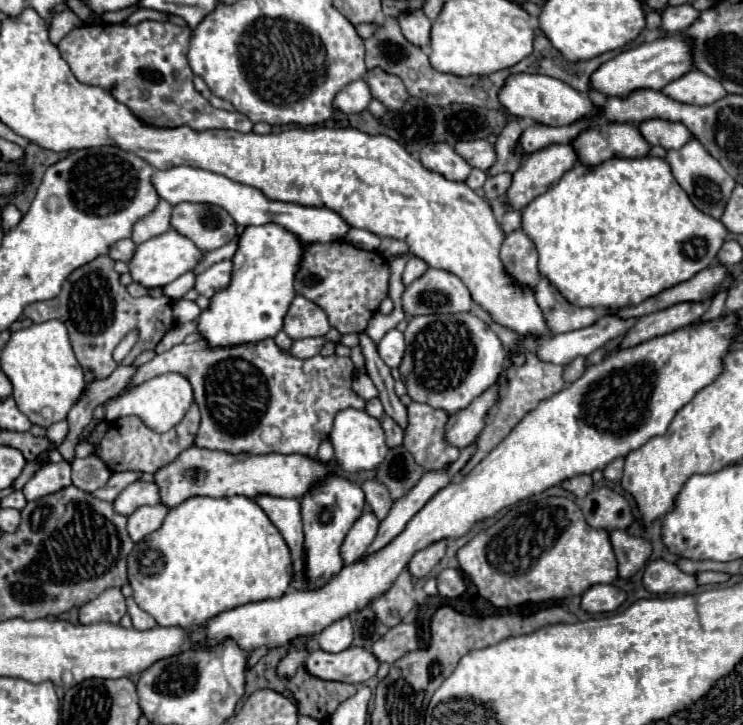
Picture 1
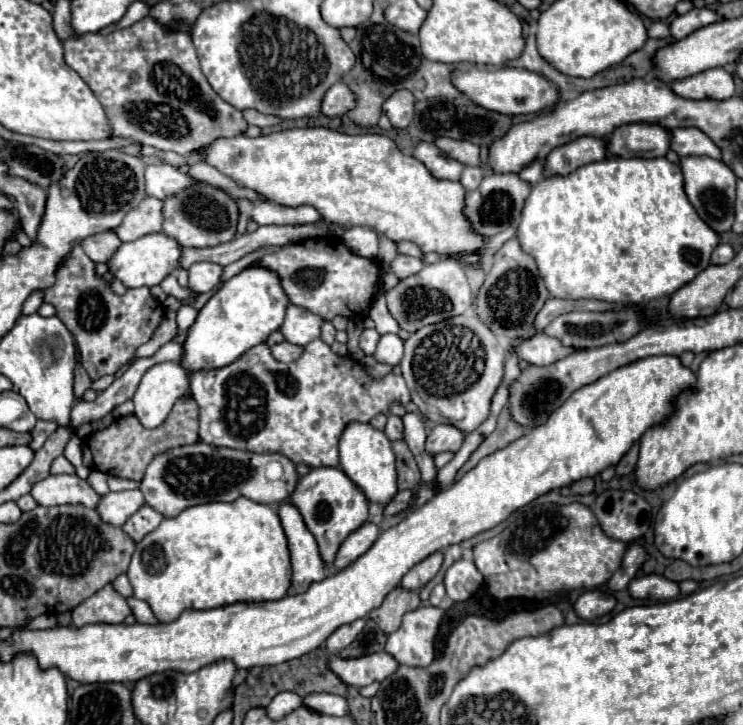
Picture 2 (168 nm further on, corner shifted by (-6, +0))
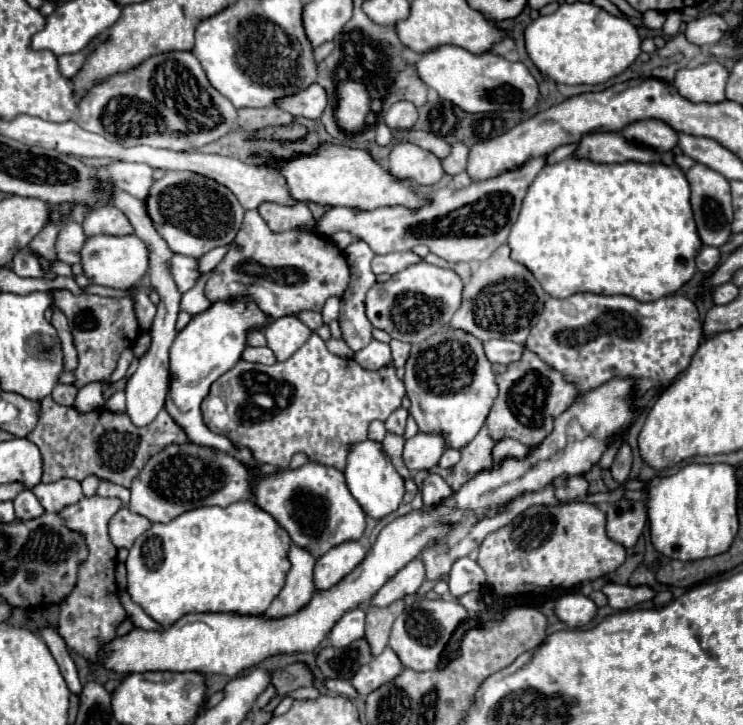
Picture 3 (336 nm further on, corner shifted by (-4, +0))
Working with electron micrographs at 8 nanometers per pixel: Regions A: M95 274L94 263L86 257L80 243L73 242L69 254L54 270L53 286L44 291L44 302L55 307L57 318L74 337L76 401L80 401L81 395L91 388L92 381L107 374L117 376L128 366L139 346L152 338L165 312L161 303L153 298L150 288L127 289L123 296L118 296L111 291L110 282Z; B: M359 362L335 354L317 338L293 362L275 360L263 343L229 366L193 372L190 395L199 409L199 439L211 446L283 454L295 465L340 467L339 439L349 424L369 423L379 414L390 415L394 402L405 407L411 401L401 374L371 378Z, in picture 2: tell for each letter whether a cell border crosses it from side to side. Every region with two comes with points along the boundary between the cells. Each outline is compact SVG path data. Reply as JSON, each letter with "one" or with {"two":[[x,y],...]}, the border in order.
{"A":{"two":[[75,341],[82,366],[92,380]]},"B":"one"}

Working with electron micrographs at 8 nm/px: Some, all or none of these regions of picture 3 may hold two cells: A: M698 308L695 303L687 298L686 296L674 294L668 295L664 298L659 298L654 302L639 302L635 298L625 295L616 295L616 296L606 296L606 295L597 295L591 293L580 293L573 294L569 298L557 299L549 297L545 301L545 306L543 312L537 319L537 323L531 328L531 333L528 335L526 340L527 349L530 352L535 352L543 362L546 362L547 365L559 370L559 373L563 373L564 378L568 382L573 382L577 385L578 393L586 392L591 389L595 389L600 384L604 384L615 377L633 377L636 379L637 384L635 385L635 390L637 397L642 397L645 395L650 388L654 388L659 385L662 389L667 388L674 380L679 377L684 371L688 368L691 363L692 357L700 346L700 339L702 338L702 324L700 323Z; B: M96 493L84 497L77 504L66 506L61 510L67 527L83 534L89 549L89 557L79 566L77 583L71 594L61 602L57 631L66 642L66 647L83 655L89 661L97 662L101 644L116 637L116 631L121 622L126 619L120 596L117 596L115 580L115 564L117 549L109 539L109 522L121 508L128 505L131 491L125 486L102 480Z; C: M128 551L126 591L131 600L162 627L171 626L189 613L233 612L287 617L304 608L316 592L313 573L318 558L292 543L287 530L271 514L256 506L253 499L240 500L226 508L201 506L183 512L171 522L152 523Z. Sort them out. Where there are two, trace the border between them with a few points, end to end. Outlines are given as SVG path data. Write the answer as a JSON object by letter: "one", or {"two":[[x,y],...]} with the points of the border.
{"A":"one","B":{"two":[[95,493],[107,497],[116,497],[124,506]]},"C":{"two":[[291,542],[287,552],[290,566],[286,573],[284,585],[272,599],[264,613]]}}

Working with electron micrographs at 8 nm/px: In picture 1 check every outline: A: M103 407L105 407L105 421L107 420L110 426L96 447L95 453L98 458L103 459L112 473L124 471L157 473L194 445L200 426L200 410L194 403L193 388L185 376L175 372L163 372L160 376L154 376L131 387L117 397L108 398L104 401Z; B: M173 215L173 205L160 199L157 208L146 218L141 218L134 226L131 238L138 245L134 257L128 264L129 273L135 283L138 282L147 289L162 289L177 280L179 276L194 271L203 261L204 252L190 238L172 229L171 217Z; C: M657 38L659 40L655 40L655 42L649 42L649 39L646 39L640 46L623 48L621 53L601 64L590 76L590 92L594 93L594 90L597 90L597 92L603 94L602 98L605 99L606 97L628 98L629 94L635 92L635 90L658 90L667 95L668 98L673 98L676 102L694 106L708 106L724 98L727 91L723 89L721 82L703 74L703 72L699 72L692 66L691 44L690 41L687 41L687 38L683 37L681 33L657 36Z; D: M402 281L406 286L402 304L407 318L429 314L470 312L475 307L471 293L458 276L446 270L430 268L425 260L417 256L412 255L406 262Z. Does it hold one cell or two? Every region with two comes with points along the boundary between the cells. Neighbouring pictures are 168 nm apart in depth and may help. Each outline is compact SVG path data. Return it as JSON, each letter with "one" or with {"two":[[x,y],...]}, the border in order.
{"A":{"two":[[193,402],[175,425],[161,432],[153,430],[136,415],[131,414],[109,422]]},"B":{"two":[[171,229],[154,237],[138,244]]},"C":{"two":[[693,69],[691,68],[669,81],[660,90]]},"D":{"two":[[429,266],[425,273],[406,286]]}}

